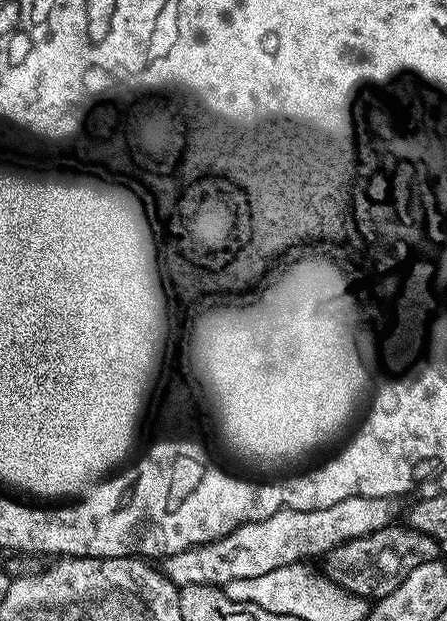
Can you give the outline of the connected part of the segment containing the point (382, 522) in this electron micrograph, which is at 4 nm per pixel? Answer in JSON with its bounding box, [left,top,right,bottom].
[161,495,400,589]

